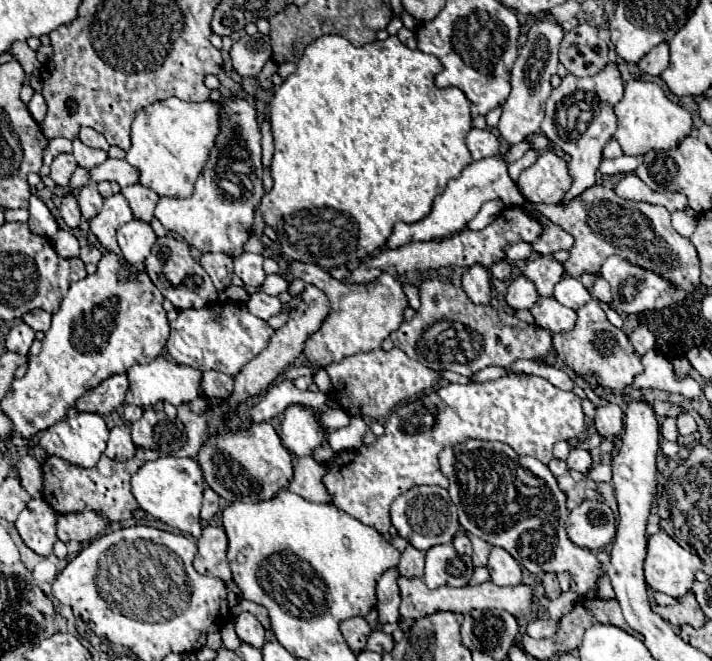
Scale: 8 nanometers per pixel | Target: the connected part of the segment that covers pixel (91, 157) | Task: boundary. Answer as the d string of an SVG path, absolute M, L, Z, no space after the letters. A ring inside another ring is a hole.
M75 137L71 143L73 143L71 155L75 157L75 161L77 161L79 167L93 169L95 165L101 165L101 163L107 159L107 153L105 153L105 151L101 151L101 149L91 149L91 147L83 145L79 137Z

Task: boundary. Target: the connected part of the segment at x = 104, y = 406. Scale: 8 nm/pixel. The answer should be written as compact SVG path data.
M113 375L105 379L101 385L95 389L87 391L83 397L77 399L75 409L85 411L85 413L99 413L99 415L109 415L115 411L119 405L123 405L123 397L129 389L127 375Z

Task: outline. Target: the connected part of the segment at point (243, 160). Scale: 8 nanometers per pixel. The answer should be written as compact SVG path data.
M223 99L221 133L195 183L193 195L187 199L161 197L155 217L165 229L179 233L199 253L225 253L235 259L245 253L243 247L251 233L255 207L265 195L261 175L261 131L255 109L245 99Z

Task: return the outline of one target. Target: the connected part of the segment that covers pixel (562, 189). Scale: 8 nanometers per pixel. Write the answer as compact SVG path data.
M543 151L537 157L535 165L525 169L519 177L519 191L533 203L559 203L563 199L563 193L567 193L567 189L571 189L571 175L567 169L567 161L555 155L553 151Z

